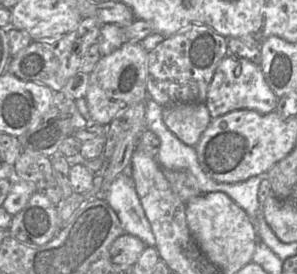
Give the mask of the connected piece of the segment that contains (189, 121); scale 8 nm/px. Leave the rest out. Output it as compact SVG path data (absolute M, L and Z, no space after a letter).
M176 103L163 108L163 122L183 143L195 146L212 117L203 103Z

